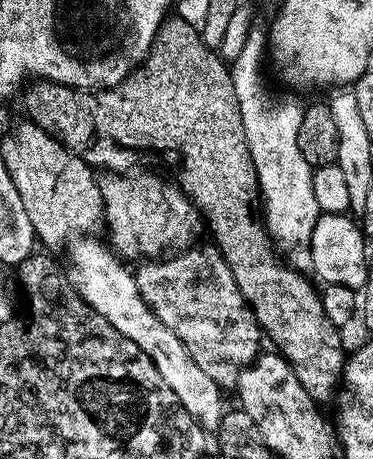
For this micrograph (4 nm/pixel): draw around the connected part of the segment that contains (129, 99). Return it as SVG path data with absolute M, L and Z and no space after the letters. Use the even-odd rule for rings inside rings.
M177 17L165 18L148 56L117 87L82 91L48 79L37 79L27 84L23 95L24 111L28 114L25 116L66 145L66 149L82 157L89 167L118 175L137 169L152 169L155 163L165 167L184 196L196 206L197 211L203 213L207 230L208 227L212 230L211 242L236 278L242 297L255 311L261 332L276 342L275 350L292 366L302 389L306 389L306 393L317 401L337 394L346 362L346 350L340 340L341 328L326 317L318 287L308 280L305 272L294 271L284 262L268 236L268 228L258 214L256 170L250 157L246 129L242 125L242 109L234 93L229 64L213 48L204 44L204 38L193 26Z

